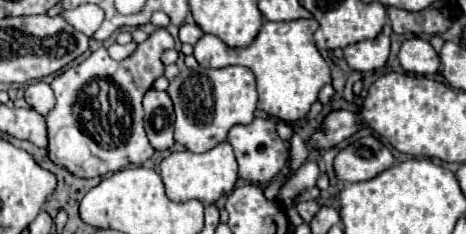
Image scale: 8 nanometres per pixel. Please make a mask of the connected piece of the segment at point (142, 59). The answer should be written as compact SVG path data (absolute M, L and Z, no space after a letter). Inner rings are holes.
M172 35L148 37L128 59L122 61L114 61L108 53L102 53L100 47L78 67L70 67L62 75L56 75L52 81L56 105L46 117L50 159L78 177L100 177L104 173L120 171L130 163L146 163L154 155L154 147L148 143L144 131L142 97L152 83L164 75L164 63L160 57L164 51L172 49L172 45ZM92 83L106 85L102 97L98 97L106 107L84 107L92 103L92 95L88 93Z

